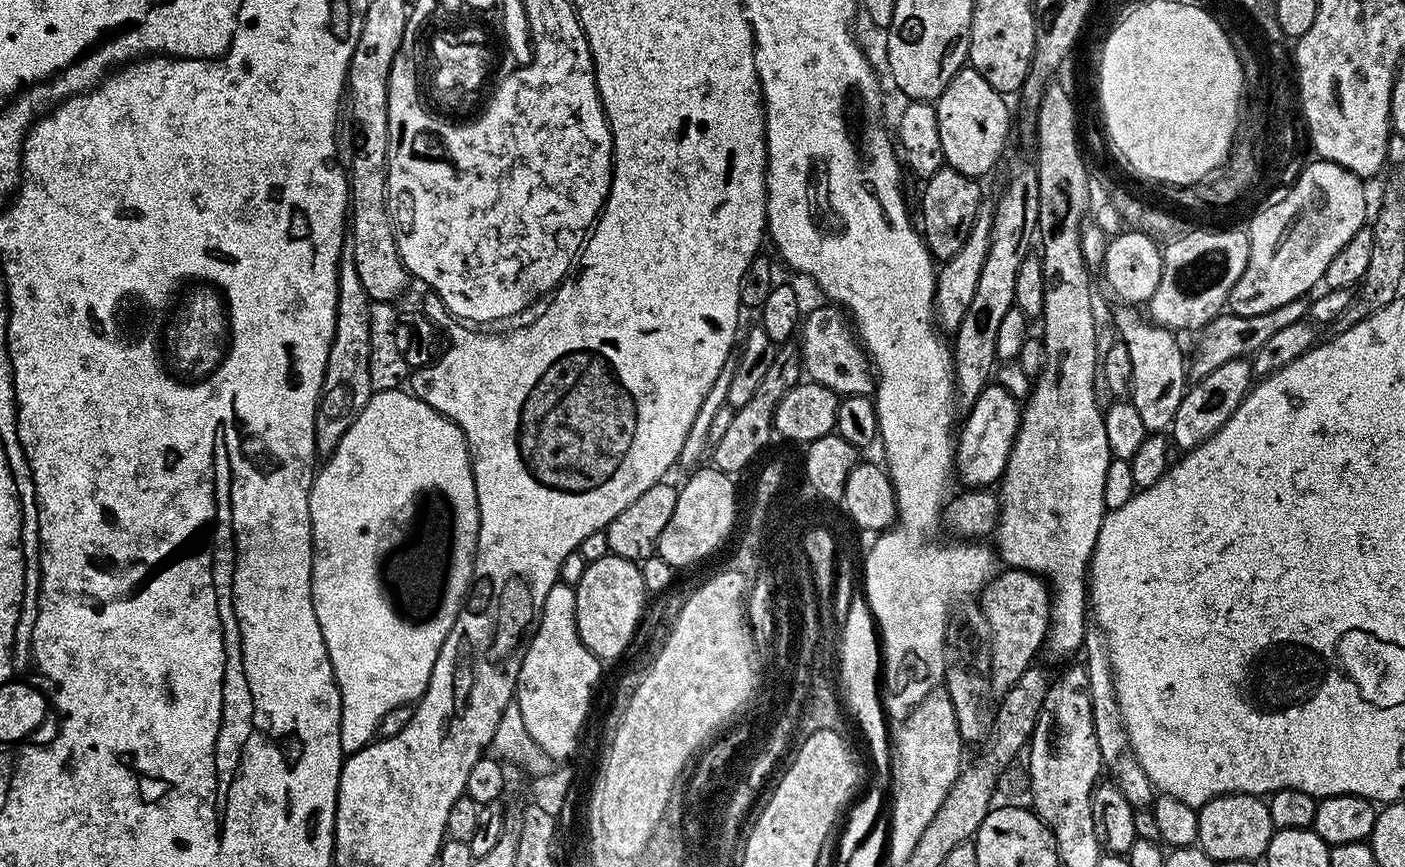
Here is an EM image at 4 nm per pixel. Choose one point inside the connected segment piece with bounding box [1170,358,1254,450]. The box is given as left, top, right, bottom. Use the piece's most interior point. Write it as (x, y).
(1204, 409)

